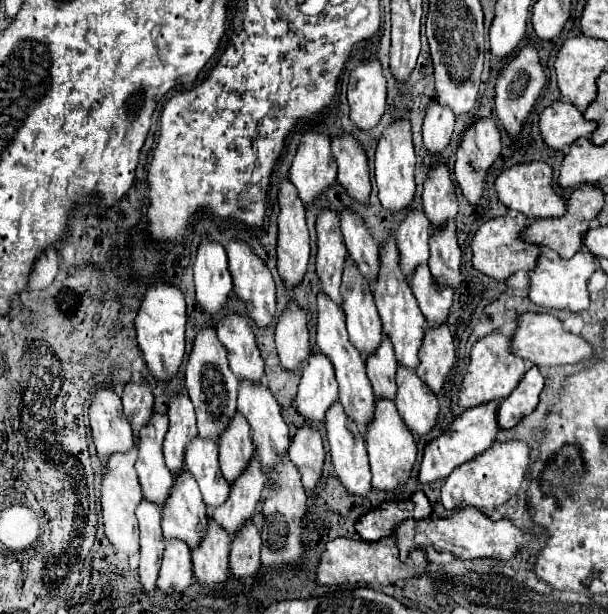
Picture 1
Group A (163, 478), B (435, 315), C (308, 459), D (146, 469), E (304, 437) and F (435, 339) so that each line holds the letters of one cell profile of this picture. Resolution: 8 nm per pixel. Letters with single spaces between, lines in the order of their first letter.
A D
B
C E
F

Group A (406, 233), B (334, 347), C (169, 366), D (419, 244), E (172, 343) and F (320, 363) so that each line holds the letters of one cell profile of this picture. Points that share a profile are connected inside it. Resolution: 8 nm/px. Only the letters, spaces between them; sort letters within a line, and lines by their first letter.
A D
B
C E
F

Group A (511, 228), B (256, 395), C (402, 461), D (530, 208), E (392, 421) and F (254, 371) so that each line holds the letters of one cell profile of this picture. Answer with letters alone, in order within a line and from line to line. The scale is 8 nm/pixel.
A
B
C E
D
F

